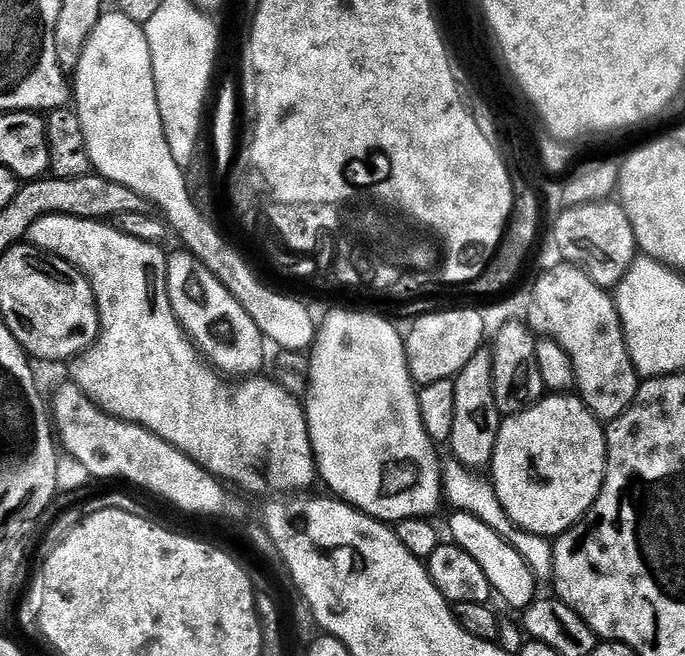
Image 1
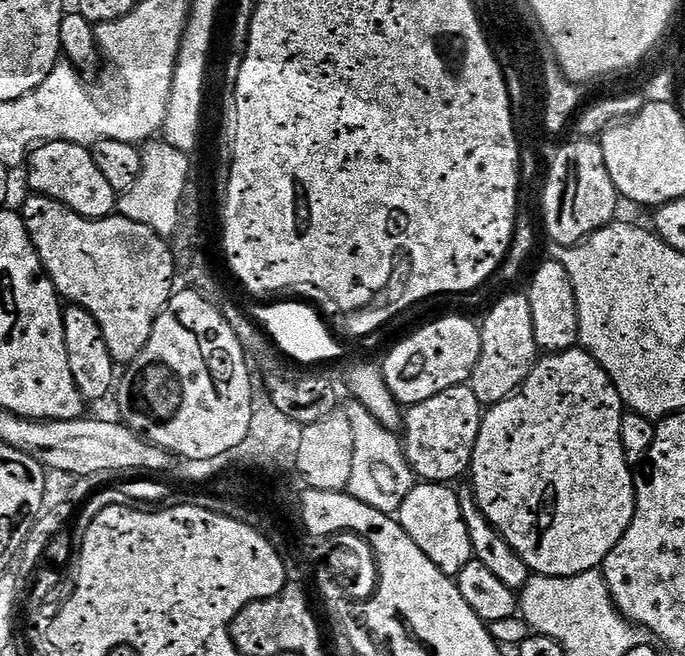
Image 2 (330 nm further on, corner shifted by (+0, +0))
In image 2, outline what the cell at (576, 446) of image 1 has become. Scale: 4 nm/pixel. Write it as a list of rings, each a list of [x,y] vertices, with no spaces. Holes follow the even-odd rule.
[[[579,346],[537,359],[531,374],[525,378],[519,389],[502,402],[491,405],[483,413],[470,469],[470,477],[472,476],[473,482],[476,483],[474,495],[485,518],[503,534],[506,542],[510,542],[510,546],[520,555],[522,562],[526,562],[529,573],[537,576],[577,576],[583,572],[595,572],[603,565],[610,550],[618,546],[622,534],[626,534],[636,509],[636,486],[633,469],[622,450],[624,415],[626,415],[626,405],[620,399],[616,387],[612,385],[612,379],[606,374],[606,370],[602,370],[600,363]]]

